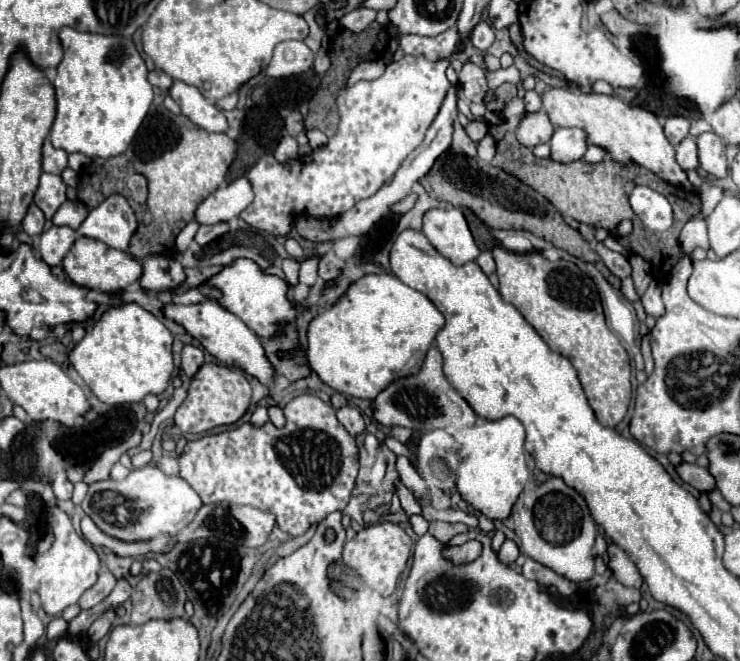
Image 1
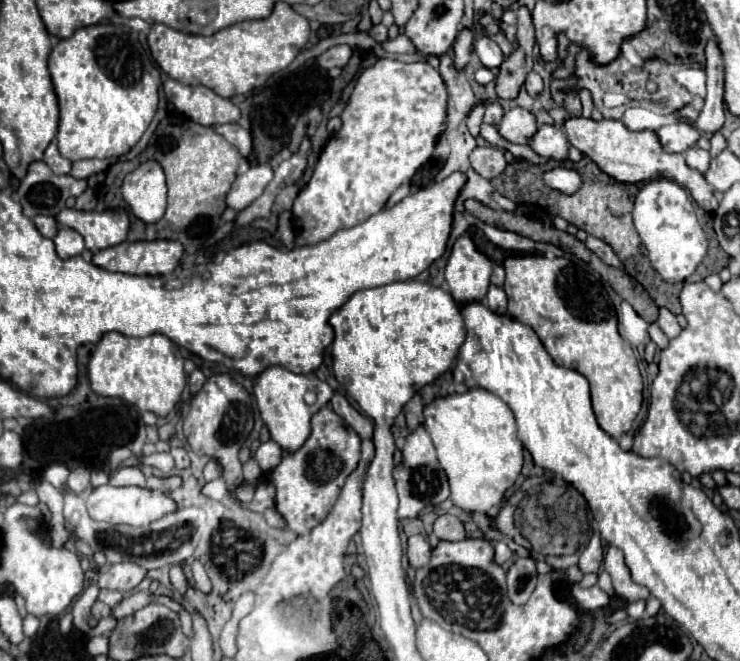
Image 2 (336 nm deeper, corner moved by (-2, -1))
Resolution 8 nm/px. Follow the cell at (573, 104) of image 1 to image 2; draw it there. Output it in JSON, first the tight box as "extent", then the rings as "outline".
{"extent":[564,116,718,212],"outline":[[[578,116],[578,118],[568,118],[564,122],[564,132],[572,146],[576,146],[582,154],[592,158],[600,170],[604,170],[608,176],[616,178],[618,182],[634,184],[634,182],[646,182],[654,178],[668,178],[684,186],[690,192],[690,196],[696,200],[696,204],[704,208],[706,212],[714,212],[718,208],[714,188],[706,182],[704,174],[700,174],[698,170],[692,170],[684,162],[682,154],[664,152],[658,140],[658,134],[652,130],[632,132],[620,120],[608,120],[608,118],[592,120],[592,118]]]}

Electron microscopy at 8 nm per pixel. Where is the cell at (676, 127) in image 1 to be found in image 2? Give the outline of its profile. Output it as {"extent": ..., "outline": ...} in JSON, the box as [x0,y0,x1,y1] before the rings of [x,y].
{"extent":[658,122,700,152],"outline":[[[676,122],[676,124],[662,126],[658,130],[658,138],[666,152],[684,152],[696,144],[700,132],[688,122]]]}

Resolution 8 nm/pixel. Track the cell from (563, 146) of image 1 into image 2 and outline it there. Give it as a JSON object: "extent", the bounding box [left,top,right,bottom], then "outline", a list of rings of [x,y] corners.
{"extent":[532,126,570,160],"outline":[[[540,126],[532,138],[532,150],[544,158],[566,160],[570,142],[562,128],[558,126]]]}

